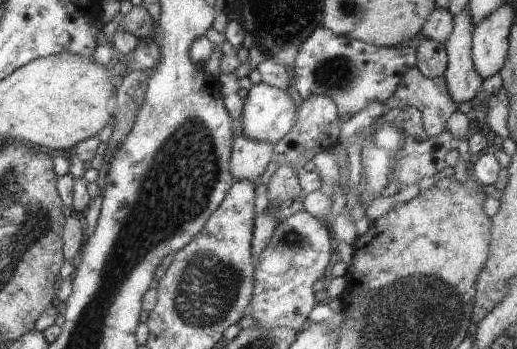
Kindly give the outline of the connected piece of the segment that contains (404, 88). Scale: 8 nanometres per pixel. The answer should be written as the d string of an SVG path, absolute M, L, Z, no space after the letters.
M418 68L408 69L394 95L384 101L384 107L412 106L419 111L421 128L428 137L438 137L446 131L446 122L456 110L448 97L443 77L424 77Z

